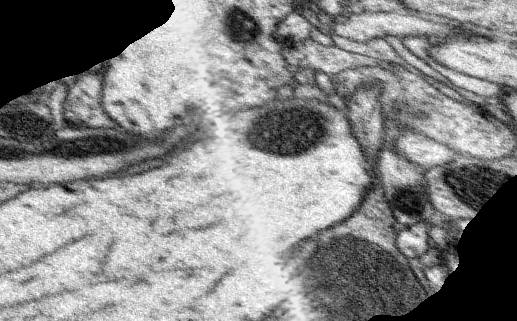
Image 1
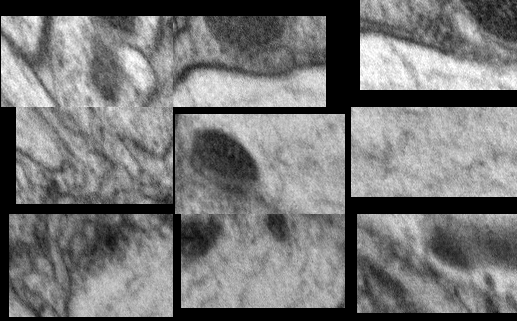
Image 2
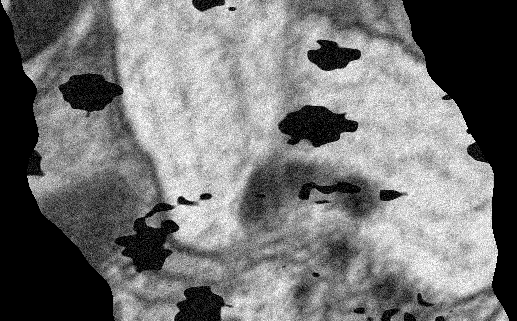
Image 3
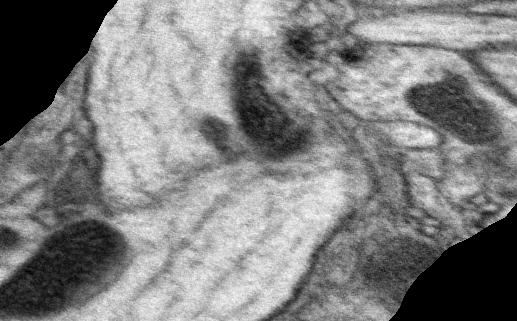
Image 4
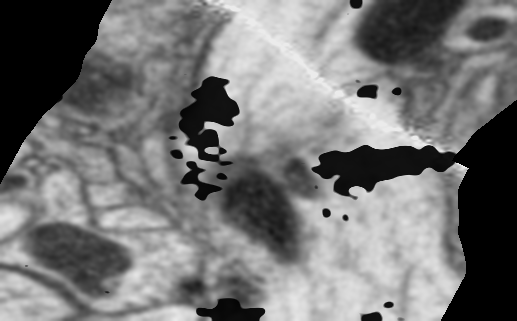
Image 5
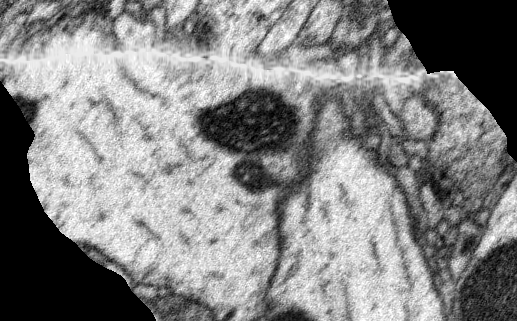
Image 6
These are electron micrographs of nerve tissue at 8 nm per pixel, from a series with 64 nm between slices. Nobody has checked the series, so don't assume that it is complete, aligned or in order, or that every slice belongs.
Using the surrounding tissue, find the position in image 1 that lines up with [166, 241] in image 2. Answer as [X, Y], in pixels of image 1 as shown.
[275, 21]

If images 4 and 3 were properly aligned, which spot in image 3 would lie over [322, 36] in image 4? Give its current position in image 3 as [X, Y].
[333, 279]

